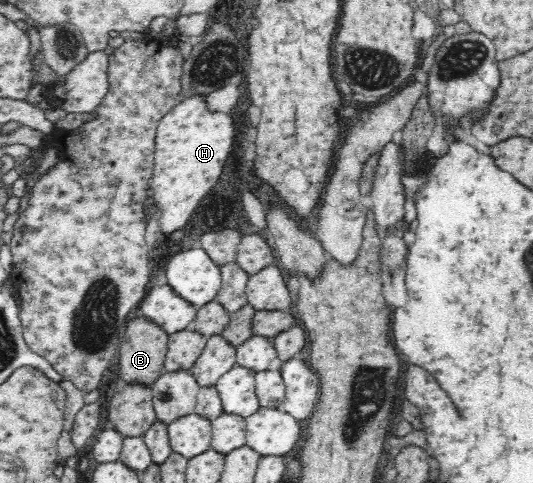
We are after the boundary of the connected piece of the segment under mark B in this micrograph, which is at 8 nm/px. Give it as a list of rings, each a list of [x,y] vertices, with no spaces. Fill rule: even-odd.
[[[138,315],[134,320],[130,320],[130,323],[126,323],[125,332],[126,335],[122,337],[122,343],[119,343],[118,346],[119,376],[127,385],[143,385],[151,388],[165,372],[164,361],[169,335],[163,333],[154,323],[144,320]]]

